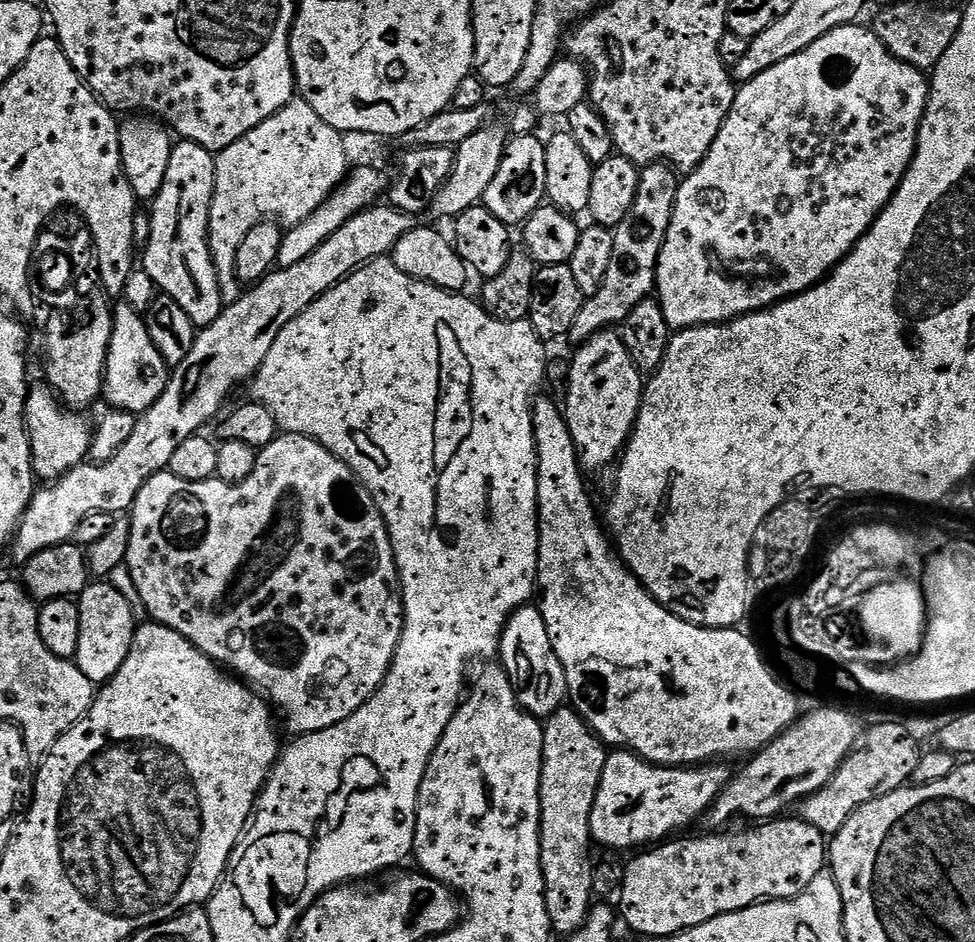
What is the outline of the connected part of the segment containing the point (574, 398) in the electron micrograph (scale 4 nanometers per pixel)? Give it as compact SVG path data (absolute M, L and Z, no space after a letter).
M619 331L599 332L585 344L579 345L575 351L576 357L573 358L572 369L568 372L568 397L562 400L562 411L574 438L576 453L579 454L580 463L585 469L615 465L636 428L636 419L644 399L645 377L634 366Z

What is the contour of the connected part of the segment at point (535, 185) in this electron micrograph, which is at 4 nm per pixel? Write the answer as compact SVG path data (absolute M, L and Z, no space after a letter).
M536 134L513 135L507 141L502 166L494 174L482 201L483 207L494 214L503 224L509 226L523 225L524 221L534 214L544 203L548 194L546 190L546 144Z

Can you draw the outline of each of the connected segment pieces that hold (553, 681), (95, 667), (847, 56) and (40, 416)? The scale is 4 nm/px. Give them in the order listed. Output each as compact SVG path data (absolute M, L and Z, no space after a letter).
M539 607L517 608L508 619L500 635L498 660L514 686L516 700L531 716L547 718L565 707L569 699L566 670L562 670L562 662L558 662L554 646L550 646L550 633L546 630Z
M112 582L89 583L78 597L82 630L74 664L97 686L107 684L114 678L114 674L118 674L122 662L126 662L126 654L130 654L132 639L138 627L131 602L114 585L108 583Z
M860 22L843 24L840 28L830 30L830 34L818 38L818 42L794 54L794 58L786 58L786 62L778 62L778 66L762 70L758 78L737 87L730 114L718 138L714 138L706 158L680 181L670 230L662 246L662 254L658 258L655 295L662 306L662 314L666 314L669 329L683 330L697 328L703 324L727 324L729 320L749 316L752 312L761 312L764 308L770 308L781 300L788 300L791 296L797 296L798 293L814 287L868 233L880 211L892 201L892 195L900 189L900 183L916 156L916 139L928 105L930 80L921 69L894 58L894 54L886 50L875 31L871 27L863 28L862 25Z
M47 386L29 387L28 401L26 402L26 414L24 421L28 427L28 441L32 447L32 470L37 477L44 482L55 482L61 476L65 476L70 470L74 470L80 464L85 463L86 453L92 445L93 425L84 424L84 420L79 411L73 410L60 403L55 392Z

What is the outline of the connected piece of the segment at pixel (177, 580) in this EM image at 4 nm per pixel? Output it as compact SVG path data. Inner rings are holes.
M277 435L265 448L259 449L254 474L237 484L215 478L186 482L167 470L154 474L144 483L142 490L138 490L130 509L130 519L132 525L126 572L132 575L133 586L152 615L149 617L155 623L165 624L182 634L210 659L259 689L278 713L282 724L284 719L293 737L338 726L338 722L350 718L354 710L362 707L384 685L404 629L404 597L400 594L400 575L392 553L392 539L366 486L361 484L346 462L330 454L330 450L323 448L317 440L305 436Z

